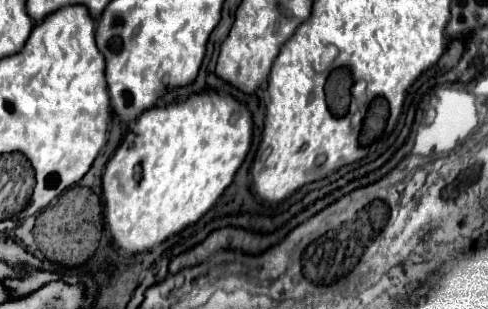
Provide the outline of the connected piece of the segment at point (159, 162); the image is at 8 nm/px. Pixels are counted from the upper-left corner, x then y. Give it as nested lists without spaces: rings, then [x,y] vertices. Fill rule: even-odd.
[[[197,93],[183,103],[143,111],[103,173],[105,223],[113,243],[127,255],[137,255],[197,223],[231,185],[249,151],[251,129],[249,109],[227,93]]]

